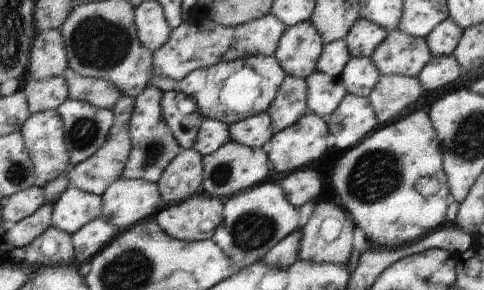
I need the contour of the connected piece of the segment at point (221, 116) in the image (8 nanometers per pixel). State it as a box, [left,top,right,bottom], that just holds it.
[148,55,286,125]

